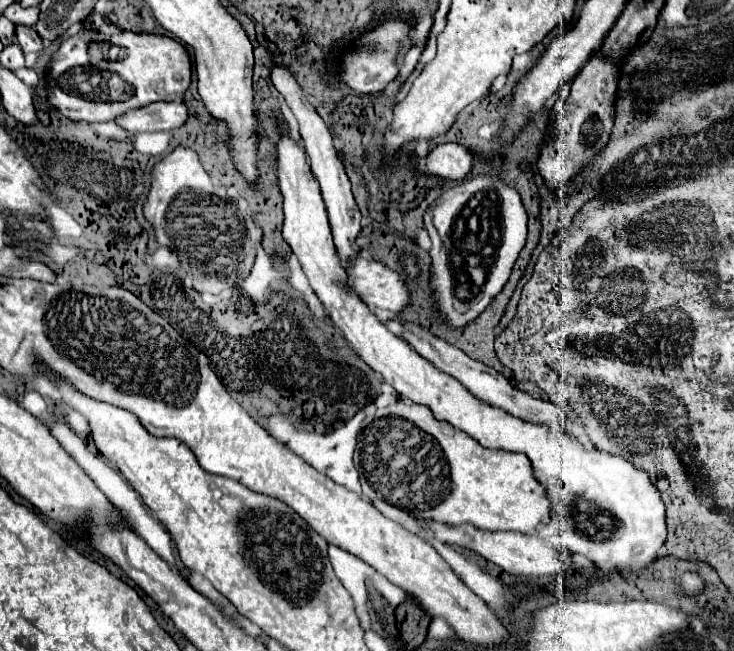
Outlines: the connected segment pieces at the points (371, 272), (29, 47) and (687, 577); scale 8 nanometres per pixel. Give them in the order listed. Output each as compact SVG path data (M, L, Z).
M356 257L346 273L350 287L368 307L400 313L410 305L410 291L404 277L386 265Z
M16 25L14 35L16 35L16 41L18 41L18 45L22 47L24 53L42 51L42 39L38 37L38 33L34 29L24 27L24 25Z
M692 571L682 573L680 579L678 579L678 583L682 587L682 595L686 595L686 597L694 597L694 595L698 595L698 593L704 591L702 577L698 573L692 573Z

